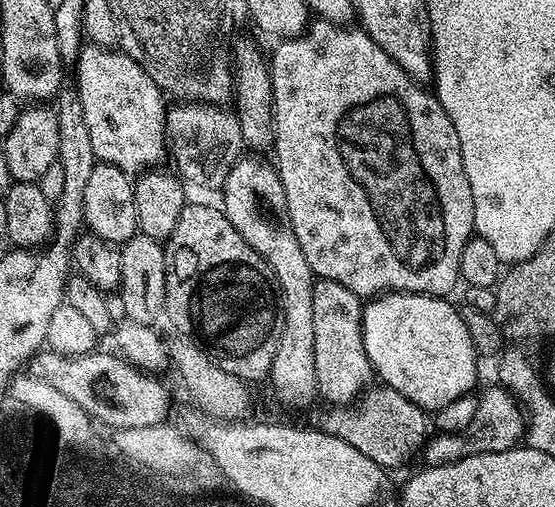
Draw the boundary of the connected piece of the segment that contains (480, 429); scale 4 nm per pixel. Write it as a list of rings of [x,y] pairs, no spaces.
[[[494,385],[484,395],[480,394],[478,401],[477,413],[473,413],[473,421],[469,421],[465,429],[448,435],[435,433],[428,438],[421,451],[421,459],[426,466],[440,467],[470,455],[507,451],[524,438],[524,414],[516,398],[505,387]]]

